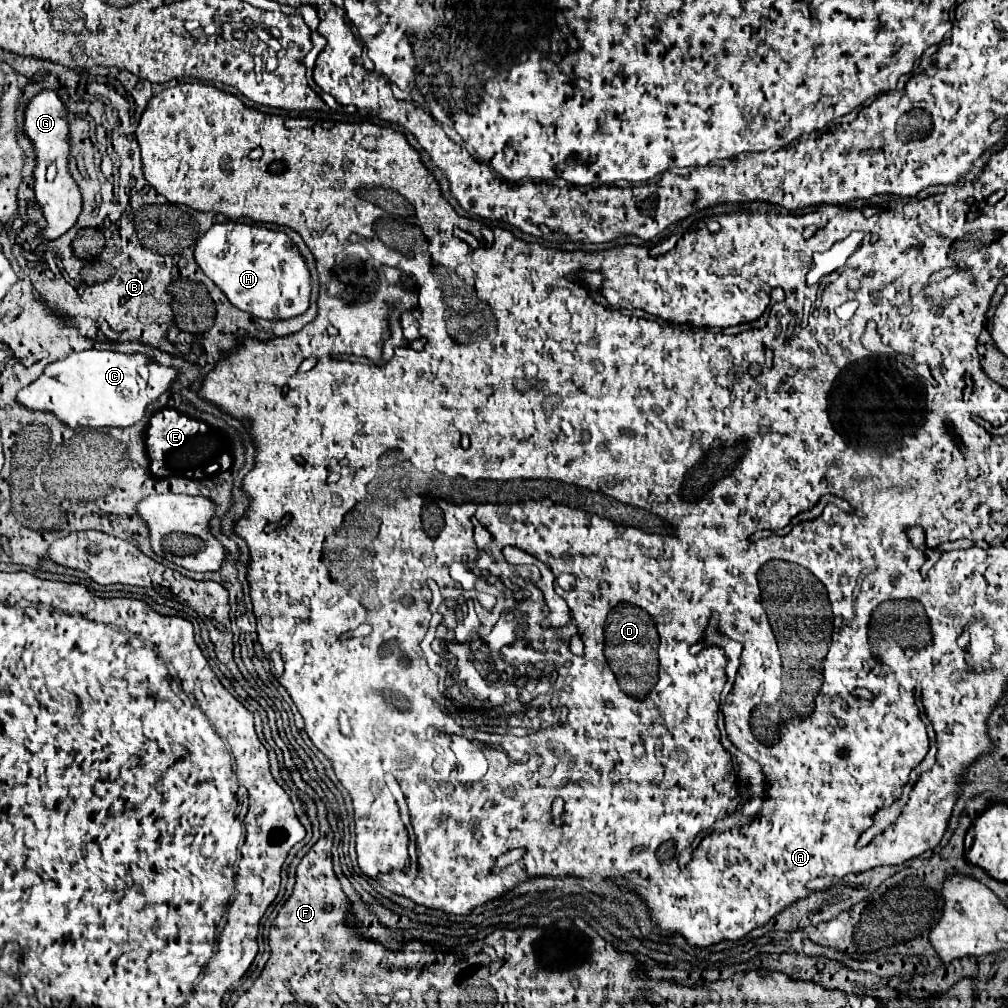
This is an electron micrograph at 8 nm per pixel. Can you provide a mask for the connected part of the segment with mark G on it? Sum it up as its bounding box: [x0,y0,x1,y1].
[23,90,81,240]

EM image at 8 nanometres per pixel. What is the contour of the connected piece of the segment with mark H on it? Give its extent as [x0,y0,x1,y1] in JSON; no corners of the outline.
[195,224,311,320]

